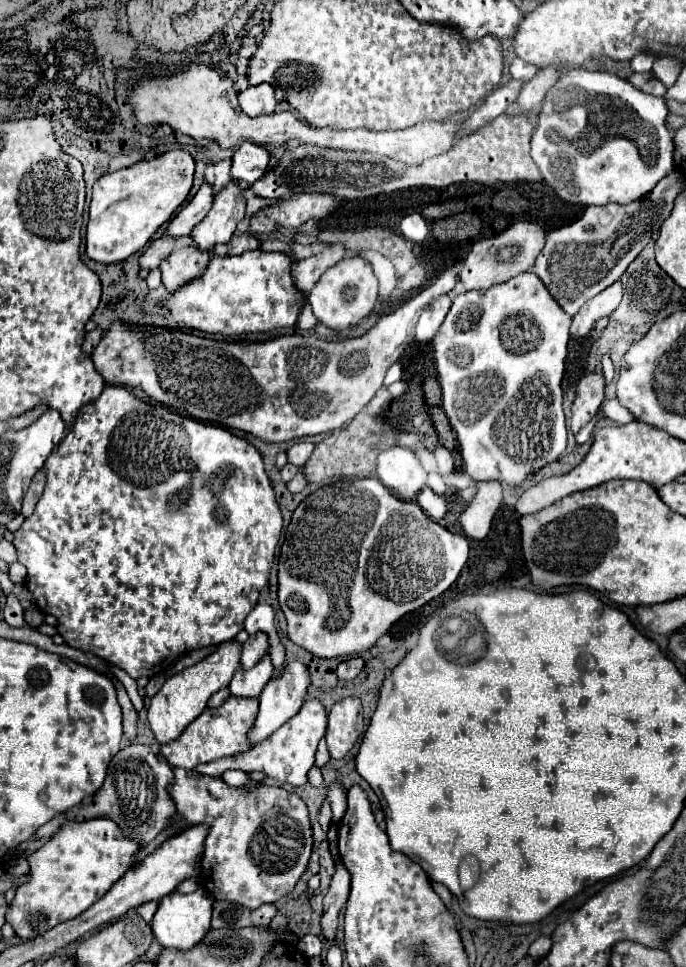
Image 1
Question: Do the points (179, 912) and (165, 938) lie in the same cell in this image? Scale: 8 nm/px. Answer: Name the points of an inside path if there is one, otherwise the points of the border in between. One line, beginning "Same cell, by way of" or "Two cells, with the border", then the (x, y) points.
Same cell, by way of (162, 929)

